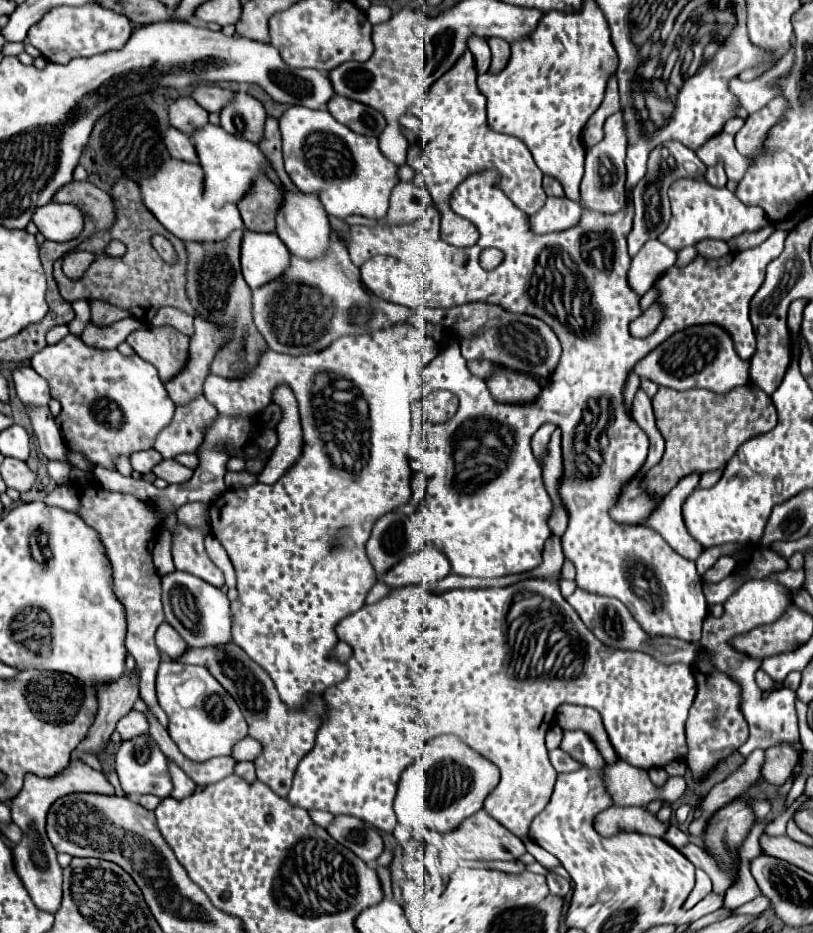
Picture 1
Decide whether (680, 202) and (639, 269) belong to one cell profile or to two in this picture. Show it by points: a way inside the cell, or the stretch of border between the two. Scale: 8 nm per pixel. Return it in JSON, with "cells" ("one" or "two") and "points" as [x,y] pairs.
{"cells":"two","points":[[658,239],[660,242],[665,244],[665,246],[668,246],[673,252],[676,253]]}

